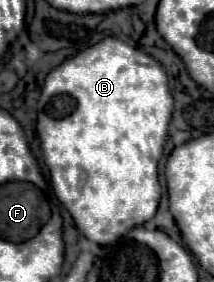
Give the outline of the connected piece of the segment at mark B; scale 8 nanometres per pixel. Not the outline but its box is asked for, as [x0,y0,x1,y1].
[37,37,173,245]

